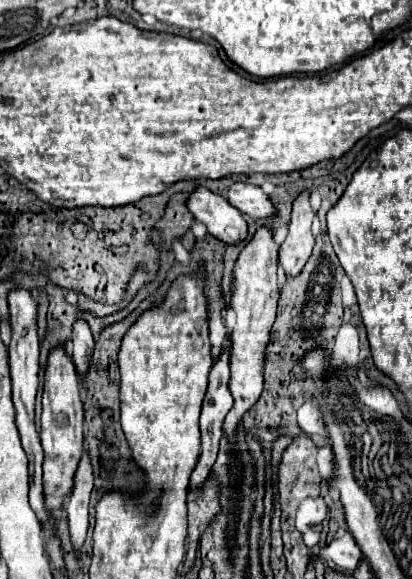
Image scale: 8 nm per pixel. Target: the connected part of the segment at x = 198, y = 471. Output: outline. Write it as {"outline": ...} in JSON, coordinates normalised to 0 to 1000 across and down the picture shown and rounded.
{"outline":[[[539,604],[539,611],[529,615],[529,622],[519,625],[519,632],[510,639],[510,663],[505,663],[505,677],[500,677],[500,687],[495,687],[495,698],[490,698],[490,718],[485,718],[490,777],[485,777],[481,801],[476,801],[476,808],[466,815],[466,826],[461,826],[461,850],[500,832],[500,826],[510,822],[510,812],[519,805],[519,794],[524,794],[524,784],[529,784],[529,770],[534,770],[534,756],[544,753],[539,732],[544,732],[544,722],[558,712],[563,698],[568,698],[563,680],[553,674],[553,656],[558,656],[558,604]]]}

